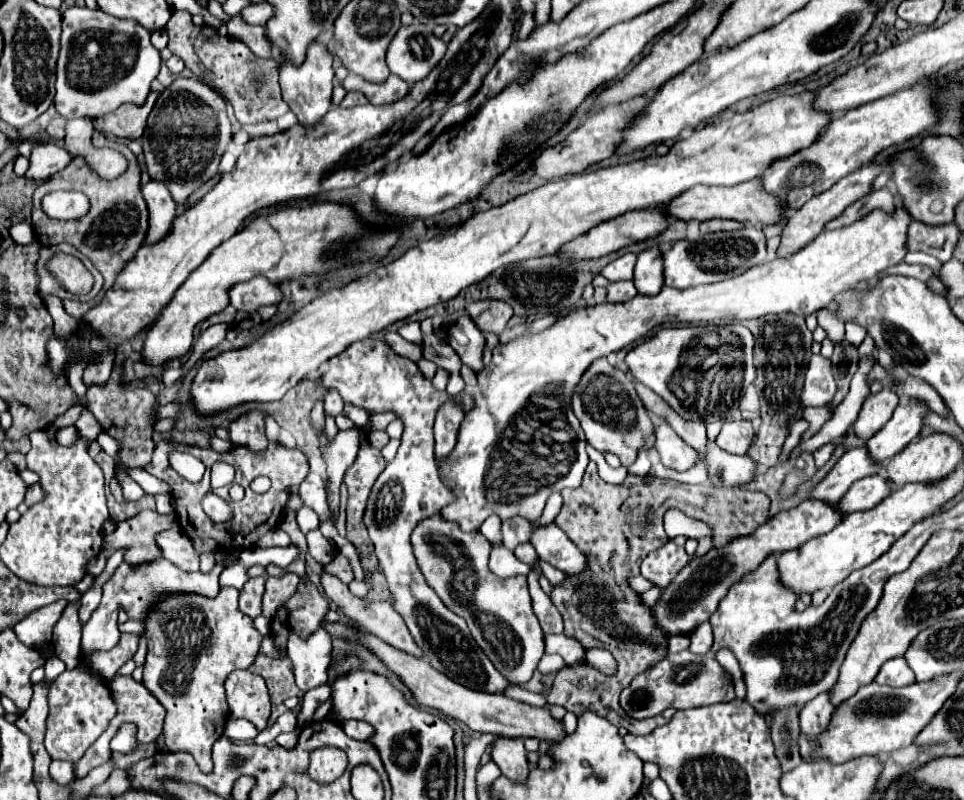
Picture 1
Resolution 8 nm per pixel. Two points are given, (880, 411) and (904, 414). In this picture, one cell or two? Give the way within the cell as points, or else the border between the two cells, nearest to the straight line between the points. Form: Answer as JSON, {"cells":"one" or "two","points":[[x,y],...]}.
{"cells":"two","points":[[865,442],[886,426],[886,423],[892,418],[894,409],[899,405]]}

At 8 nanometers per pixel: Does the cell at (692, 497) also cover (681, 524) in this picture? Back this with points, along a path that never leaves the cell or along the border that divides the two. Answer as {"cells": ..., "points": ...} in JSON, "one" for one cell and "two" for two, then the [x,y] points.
{"cells":"two","points":[[669,508],[678,508],[687,516],[695,518],[695,520],[701,520],[701,522],[711,526],[713,528],[713,548]]}

